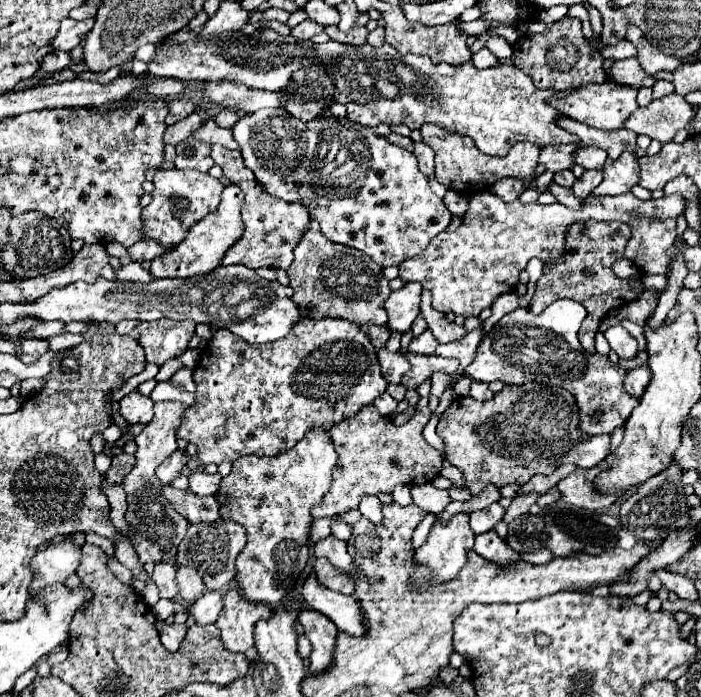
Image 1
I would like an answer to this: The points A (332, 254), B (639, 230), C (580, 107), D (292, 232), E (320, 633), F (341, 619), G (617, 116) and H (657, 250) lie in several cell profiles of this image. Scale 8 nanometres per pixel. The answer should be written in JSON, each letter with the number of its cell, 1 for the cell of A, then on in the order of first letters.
{"A":1,"B":2,"C":3,"D":4,"E":5,"F":6,"G":3,"H":2}

